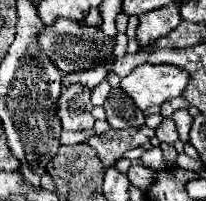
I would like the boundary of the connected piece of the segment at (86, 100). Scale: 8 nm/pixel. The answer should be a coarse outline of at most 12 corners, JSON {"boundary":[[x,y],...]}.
{"boundary":[[64,86],[58,98],[62,130],[92,130],[92,90]]}

